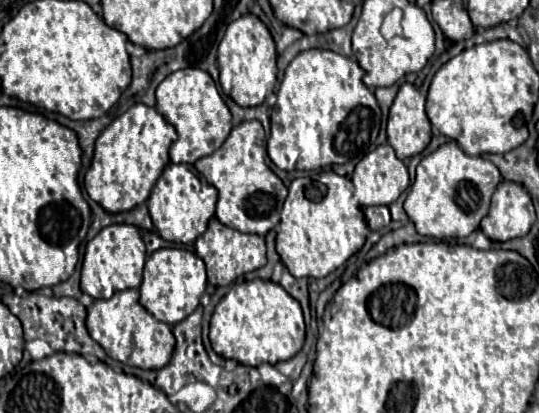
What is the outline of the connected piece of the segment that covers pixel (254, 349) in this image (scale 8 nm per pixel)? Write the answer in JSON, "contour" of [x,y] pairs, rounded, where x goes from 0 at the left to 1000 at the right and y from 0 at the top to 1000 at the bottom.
{"contour":[[[469,676],[429,695],[403,734],[388,801],[391,840],[417,869],[436,869],[447,884],[481,889],[484,879],[518,879],[540,869],[566,826],[566,782],[558,738],[514,685]]]}

